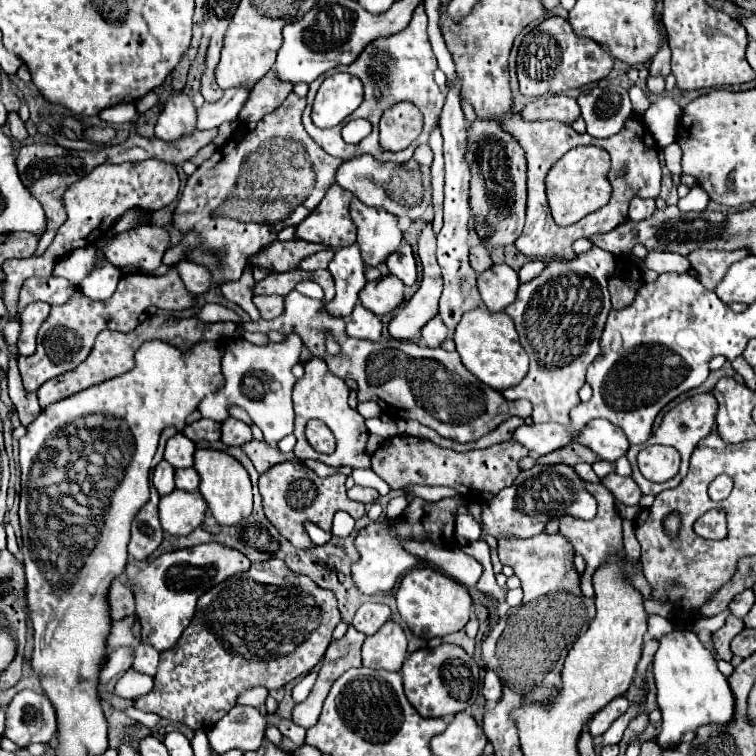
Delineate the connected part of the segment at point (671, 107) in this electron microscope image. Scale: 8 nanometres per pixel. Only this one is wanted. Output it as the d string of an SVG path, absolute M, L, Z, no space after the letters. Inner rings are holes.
M657 98L649 110L643 114L647 128L651 130L655 142L665 148L677 142L677 128L681 120L681 106L673 98Z

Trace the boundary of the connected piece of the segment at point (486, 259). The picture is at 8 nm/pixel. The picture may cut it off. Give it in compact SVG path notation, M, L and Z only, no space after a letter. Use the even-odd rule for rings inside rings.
M483 244L471 246L471 250L469 250L469 262L471 262L471 268L473 268L477 274L485 272L485 270L493 264L493 262L491 262L491 256L489 256L489 252L487 252L487 248L485 248Z

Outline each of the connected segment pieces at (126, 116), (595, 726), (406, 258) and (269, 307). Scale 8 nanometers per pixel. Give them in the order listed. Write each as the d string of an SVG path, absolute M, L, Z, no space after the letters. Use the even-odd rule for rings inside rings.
M123 102L123 104L115 104L115 106L105 108L101 112L101 120L107 122L107 124L125 124L135 116L135 112L137 112L135 104Z
M623 696L615 698L615 702L609 702L609 706L603 708L603 710L599 710L599 714L595 714L595 718L589 722L589 732L591 732L591 736L593 736L593 738L595 738L595 736L601 736L621 714L627 712L627 708L629 708L629 702L627 702L627 698L623 698Z
M403 244L399 250L395 250L389 258L387 258L387 266L389 272L393 276L397 276L405 286L413 286L417 280L417 266L415 266L415 258L411 252L409 244Z
M253 296L253 302L255 302L257 310L261 312L261 318L265 318L265 320L273 320L273 318L281 316L285 310L281 296Z

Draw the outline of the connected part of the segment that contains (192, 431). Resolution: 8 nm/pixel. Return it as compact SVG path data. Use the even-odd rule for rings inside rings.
M201 418L189 426L185 426L183 434L191 438L195 444L205 444L205 442L215 442L221 438L221 424L215 420Z

